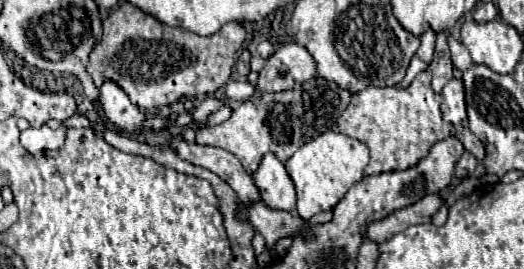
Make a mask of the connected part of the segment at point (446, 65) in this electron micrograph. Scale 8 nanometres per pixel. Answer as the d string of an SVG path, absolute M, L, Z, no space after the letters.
M445 33L437 35L437 47L435 47L435 57L429 65L429 71L433 73L433 91L441 93L441 89L445 87L445 83L449 79L453 79L451 71L453 71L453 63L449 57L449 47L447 47L447 39Z

